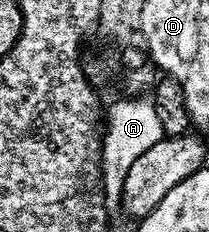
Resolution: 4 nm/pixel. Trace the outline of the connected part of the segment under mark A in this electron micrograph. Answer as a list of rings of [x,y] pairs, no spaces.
[[[121,97],[121,100],[109,111],[109,125],[103,129],[101,144],[101,182],[103,184],[103,202],[110,212],[116,213],[123,207],[123,181],[131,173],[138,157],[143,157],[151,145],[166,138],[159,113],[155,113],[152,102],[145,97]]]

